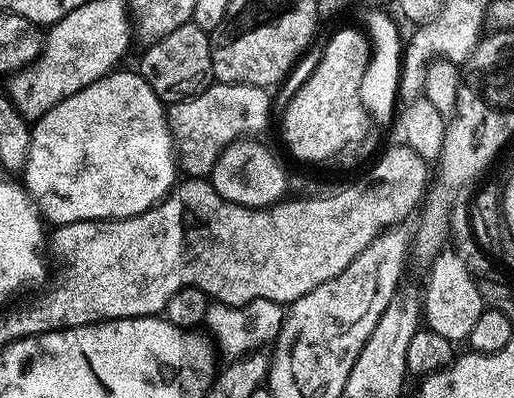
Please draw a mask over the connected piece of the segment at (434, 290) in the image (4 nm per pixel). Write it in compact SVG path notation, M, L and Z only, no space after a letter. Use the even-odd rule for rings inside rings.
M451 250L441 251L430 265L432 274L428 278L426 302L422 306L423 319L434 334L442 334L442 338L453 342L467 341L474 322L478 322L478 314L485 310L484 299L480 293L477 277L468 271L467 266Z

